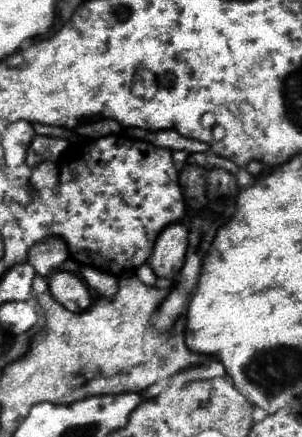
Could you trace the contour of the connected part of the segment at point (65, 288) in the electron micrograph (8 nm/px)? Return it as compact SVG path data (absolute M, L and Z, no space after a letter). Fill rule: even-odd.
M53 272L49 280L49 290L53 298L71 312L85 312L93 302L83 280L69 272Z

